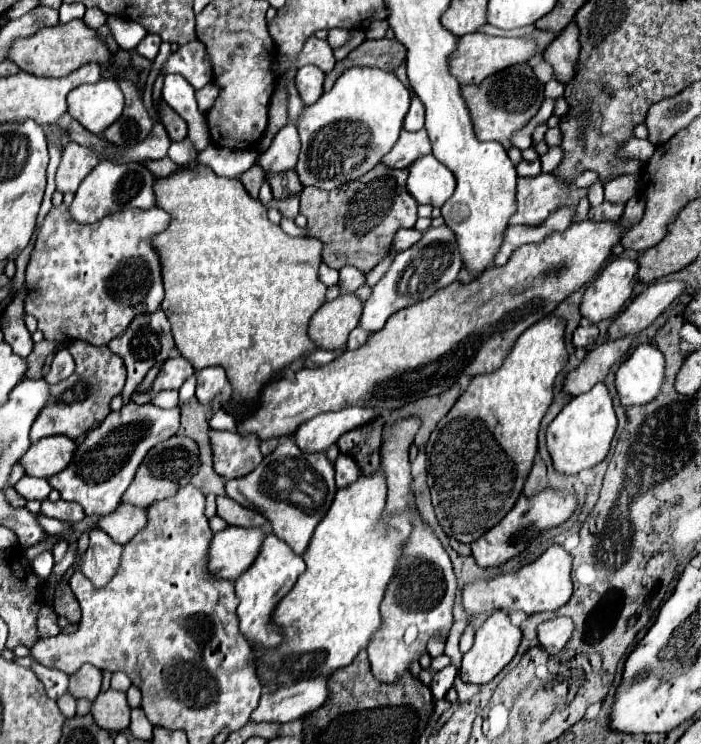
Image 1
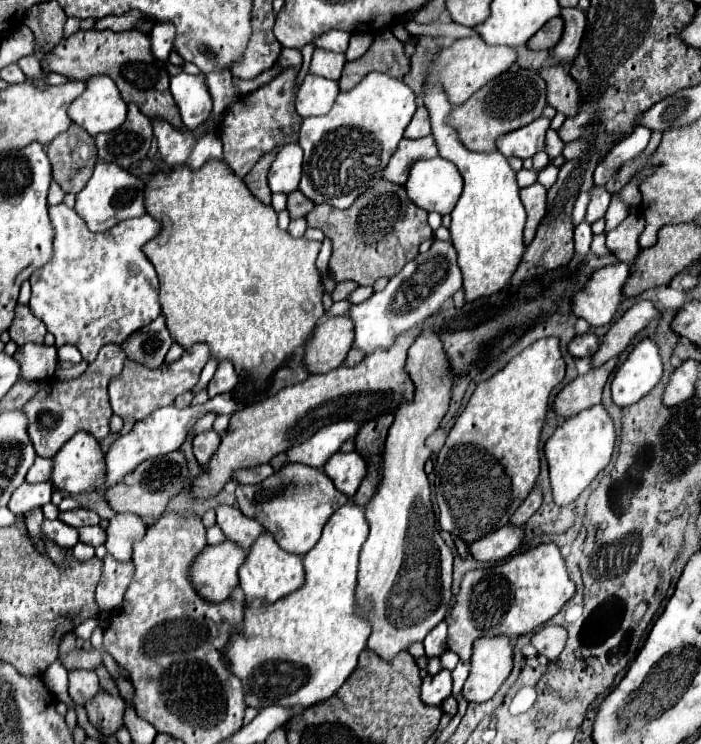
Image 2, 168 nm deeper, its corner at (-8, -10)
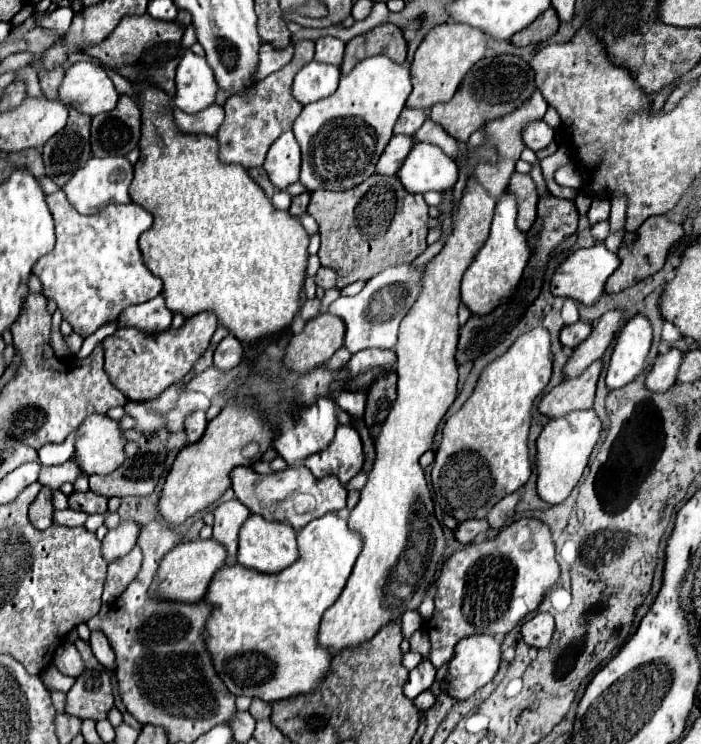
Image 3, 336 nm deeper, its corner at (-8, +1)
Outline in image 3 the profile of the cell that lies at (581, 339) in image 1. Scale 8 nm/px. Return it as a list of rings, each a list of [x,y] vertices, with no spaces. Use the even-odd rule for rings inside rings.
[[[576,322],[576,324],[570,324],[570,326],[564,326],[562,332],[560,332],[560,342],[568,348],[576,348],[582,340],[588,338],[588,334],[592,332],[592,326],[590,324],[584,324],[584,322]]]

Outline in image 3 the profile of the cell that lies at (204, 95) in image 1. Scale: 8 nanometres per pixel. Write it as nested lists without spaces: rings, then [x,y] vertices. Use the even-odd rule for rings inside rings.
[[[324,36],[316,40],[316,56],[314,60],[318,62],[326,62],[332,66],[340,66],[342,64],[342,56],[344,56],[344,42],[332,36]]]

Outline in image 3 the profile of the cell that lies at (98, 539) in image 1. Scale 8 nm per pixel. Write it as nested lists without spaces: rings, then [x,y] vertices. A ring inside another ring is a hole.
[[[138,546],[132,548],[132,552],[126,554],[124,558],[110,562],[102,602],[112,604],[126,590],[126,586],[136,578],[140,566],[142,566],[142,552]]]

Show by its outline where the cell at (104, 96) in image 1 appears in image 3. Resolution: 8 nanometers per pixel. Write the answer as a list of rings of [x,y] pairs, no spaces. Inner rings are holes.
[[[76,62],[68,66],[58,94],[66,106],[88,116],[114,110],[120,98],[108,74],[92,62]]]

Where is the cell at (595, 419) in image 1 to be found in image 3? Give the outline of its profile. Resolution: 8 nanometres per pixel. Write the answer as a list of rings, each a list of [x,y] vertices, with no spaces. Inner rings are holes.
[[[594,410],[570,412],[564,418],[550,420],[536,440],[536,470],[538,470],[538,496],[548,504],[560,504],[568,498],[572,488],[578,484],[592,448],[596,446],[602,432],[602,422]]]

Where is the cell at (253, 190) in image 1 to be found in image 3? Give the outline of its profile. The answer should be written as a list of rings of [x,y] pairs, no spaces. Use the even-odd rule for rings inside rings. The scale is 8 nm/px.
[[[250,168],[248,174],[250,174],[252,180],[264,190],[264,194],[266,194],[268,198],[272,198],[272,194],[276,192],[276,188],[270,184],[270,180],[268,180],[268,176],[266,176],[266,170],[264,170],[264,168]]]

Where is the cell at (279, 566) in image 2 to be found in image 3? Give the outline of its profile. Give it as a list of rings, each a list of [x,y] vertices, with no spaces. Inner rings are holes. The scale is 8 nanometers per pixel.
[[[250,514],[248,520],[240,528],[240,544],[238,544],[238,562],[246,568],[254,568],[258,572],[274,574],[290,566],[298,558],[296,548],[296,530],[286,522],[268,522],[258,514]]]

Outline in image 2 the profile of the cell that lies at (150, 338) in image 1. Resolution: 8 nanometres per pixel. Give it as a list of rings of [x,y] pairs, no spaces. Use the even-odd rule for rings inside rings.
[[[160,315],[156,321],[130,335],[130,339],[122,343],[122,351],[130,361],[136,361],[148,369],[158,369],[162,367],[172,343],[174,341],[166,329],[164,315]]]

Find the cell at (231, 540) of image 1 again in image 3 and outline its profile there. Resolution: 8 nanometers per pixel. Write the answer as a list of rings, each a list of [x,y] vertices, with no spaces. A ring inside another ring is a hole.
[[[216,540],[182,542],[162,558],[162,564],[158,566],[158,576],[154,578],[150,592],[154,592],[154,596],[166,596],[168,600],[182,600],[182,604],[200,602],[206,594],[206,588],[214,572],[224,564],[226,564],[226,550],[224,546],[216,544]]]

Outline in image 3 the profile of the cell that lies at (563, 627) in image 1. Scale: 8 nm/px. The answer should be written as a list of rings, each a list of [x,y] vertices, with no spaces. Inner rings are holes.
[[[538,612],[522,624],[520,632],[522,632],[522,638],[528,646],[546,648],[552,640],[552,634],[554,634],[554,618],[546,612]]]

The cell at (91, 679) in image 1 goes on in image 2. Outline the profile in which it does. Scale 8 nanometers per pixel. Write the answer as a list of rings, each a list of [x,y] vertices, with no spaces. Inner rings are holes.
[[[80,669],[68,673],[68,693],[76,705],[84,707],[90,701],[90,697],[94,697],[98,691],[100,691],[100,683],[96,671]]]

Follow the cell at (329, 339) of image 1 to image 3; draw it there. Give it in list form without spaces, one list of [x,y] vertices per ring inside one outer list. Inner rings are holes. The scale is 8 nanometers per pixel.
[[[320,314],[306,322],[300,334],[294,334],[286,346],[284,366],[294,374],[310,372],[344,344],[344,322],[332,314]]]

